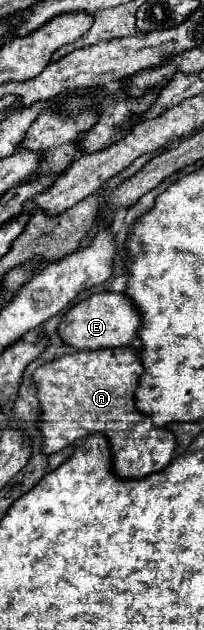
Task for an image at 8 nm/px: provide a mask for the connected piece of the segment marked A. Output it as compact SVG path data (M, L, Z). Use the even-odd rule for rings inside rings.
M134 346L128 348L100 348L100 350L78 350L74 354L64 354L34 372L34 382L38 386L38 398L42 406L42 436L44 436L44 454L54 454L78 438L102 432L108 434L114 472L120 478L144 478L148 474L164 470L176 452L176 436L152 424L150 416L136 408L134 392L138 388L138 378L144 372L140 350Z

